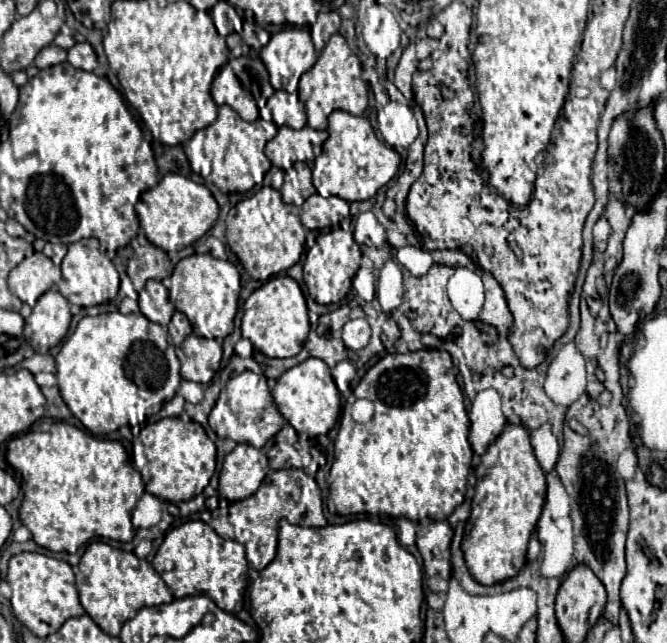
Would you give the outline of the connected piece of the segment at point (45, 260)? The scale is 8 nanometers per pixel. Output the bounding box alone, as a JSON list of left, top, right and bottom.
[9,253,61,305]

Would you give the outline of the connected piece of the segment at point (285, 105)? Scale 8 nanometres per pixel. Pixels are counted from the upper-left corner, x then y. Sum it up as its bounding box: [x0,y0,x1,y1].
[267,91,307,129]

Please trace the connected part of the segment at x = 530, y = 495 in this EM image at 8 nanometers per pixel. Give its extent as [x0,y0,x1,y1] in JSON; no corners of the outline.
[461,425,545,585]

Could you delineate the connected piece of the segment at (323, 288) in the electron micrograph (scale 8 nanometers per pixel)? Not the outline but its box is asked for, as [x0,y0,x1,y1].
[303,229,361,305]

